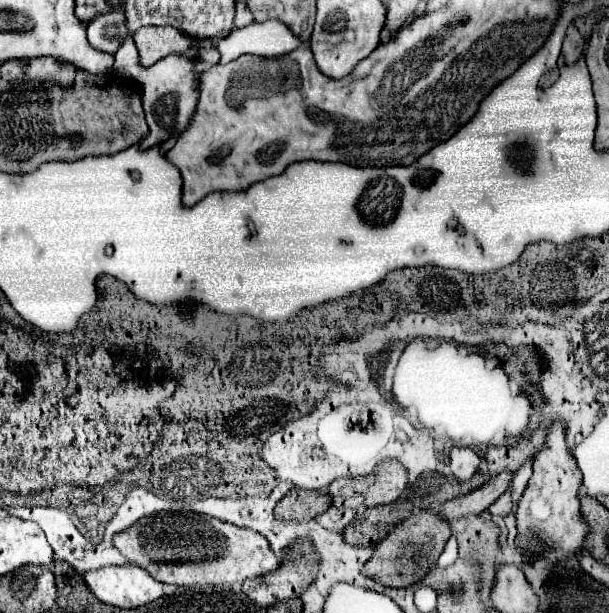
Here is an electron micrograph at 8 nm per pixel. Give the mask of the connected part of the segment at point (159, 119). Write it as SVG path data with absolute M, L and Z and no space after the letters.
M130 35L115 52L115 72L119 76L131 76L139 84L143 84L143 110L147 116L149 132L139 142L141 150L147 150L157 144L165 144L169 140L173 142L189 126L189 120L197 106L197 76L193 72L193 66L195 66L193 58L181 56L181 54L171 54L147 68L139 62L139 52Z

